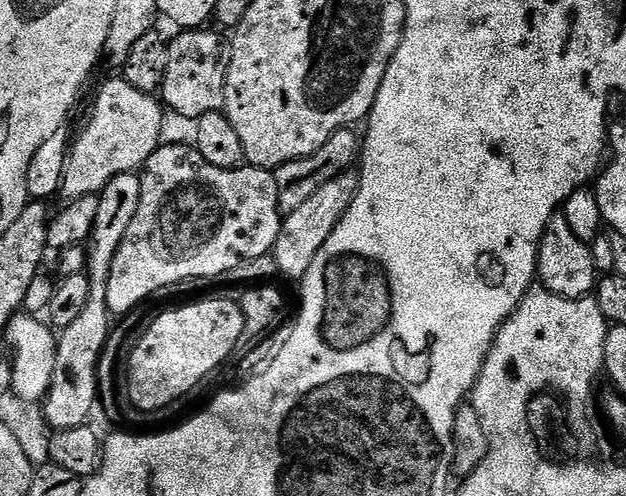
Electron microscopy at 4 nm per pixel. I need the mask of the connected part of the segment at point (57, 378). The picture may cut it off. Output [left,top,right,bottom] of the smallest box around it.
[43,172,141,429]

